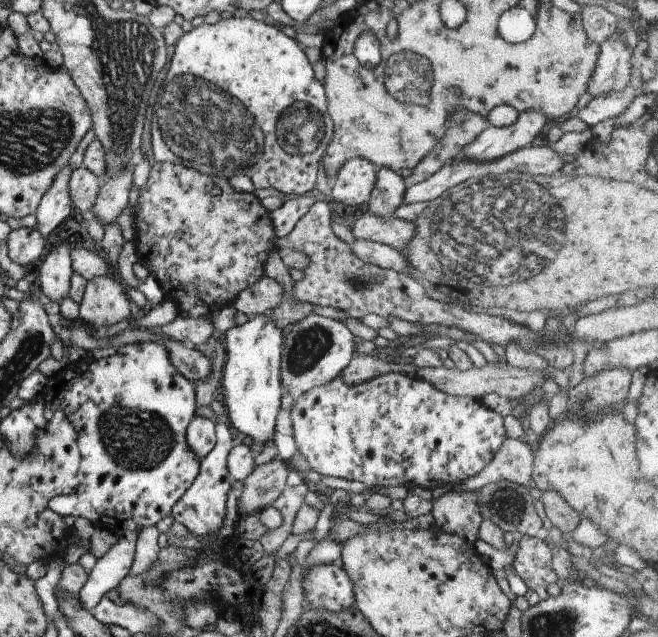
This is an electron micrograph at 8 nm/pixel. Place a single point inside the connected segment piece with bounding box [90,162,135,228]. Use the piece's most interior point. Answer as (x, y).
(113, 195)

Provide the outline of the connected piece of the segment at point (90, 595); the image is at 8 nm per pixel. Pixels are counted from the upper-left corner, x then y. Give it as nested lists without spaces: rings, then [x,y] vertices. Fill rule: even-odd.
[[[129,531],[127,535],[119,536],[118,541],[96,560],[76,596],[77,604],[85,612],[91,613],[103,594],[115,588],[127,576],[134,558],[136,533]]]

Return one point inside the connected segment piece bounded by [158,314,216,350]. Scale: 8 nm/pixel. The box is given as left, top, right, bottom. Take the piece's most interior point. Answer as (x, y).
(192, 332)

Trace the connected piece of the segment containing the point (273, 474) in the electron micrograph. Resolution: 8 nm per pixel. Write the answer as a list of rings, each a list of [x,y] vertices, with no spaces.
[[[269,460],[255,465],[253,472],[236,492],[236,510],[250,515],[263,507],[269,507],[286,487],[285,480],[290,466],[283,460]]]

